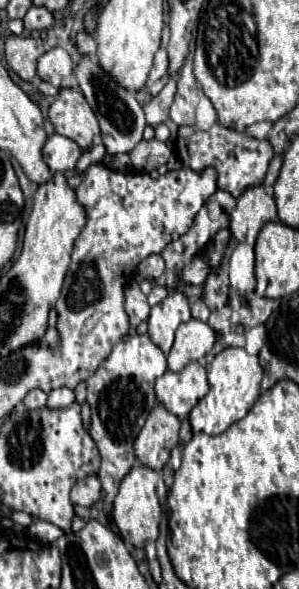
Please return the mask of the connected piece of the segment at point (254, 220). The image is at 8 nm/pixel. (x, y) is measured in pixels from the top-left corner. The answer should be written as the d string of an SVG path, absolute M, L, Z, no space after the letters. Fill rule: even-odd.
M257 185L243 191L241 197L237 199L237 207L231 213L229 229L239 243L253 245L261 227L277 219L279 217L275 199L265 191L263 185Z

